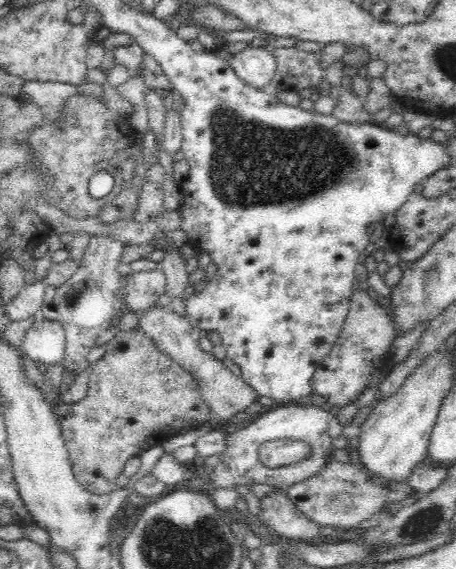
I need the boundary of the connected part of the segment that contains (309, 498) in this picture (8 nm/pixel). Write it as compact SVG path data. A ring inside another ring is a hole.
M332 461L309 479L292 485L285 493L304 516L320 526L332 525L350 529L370 518L376 511L386 507L386 497L392 495L387 487L373 483L362 470L354 465Z

